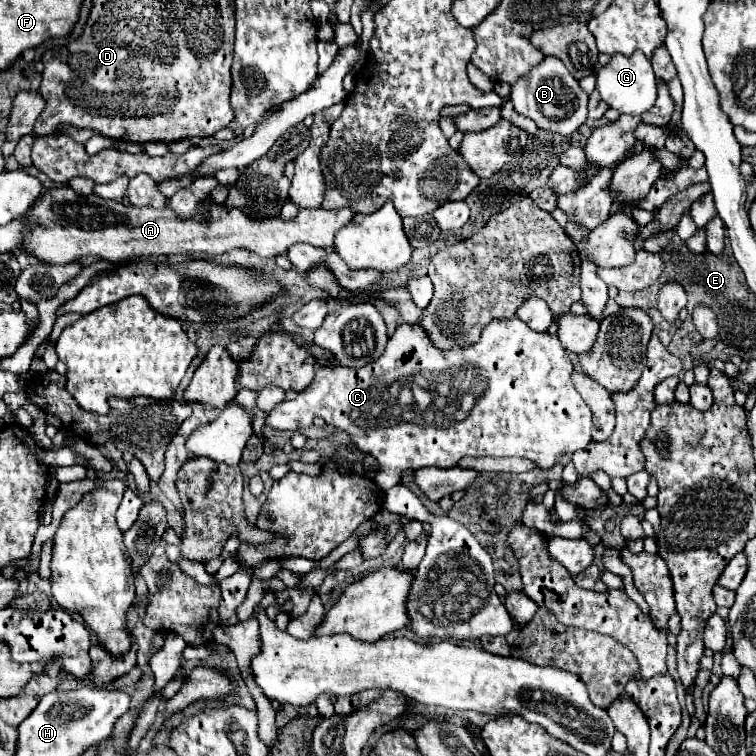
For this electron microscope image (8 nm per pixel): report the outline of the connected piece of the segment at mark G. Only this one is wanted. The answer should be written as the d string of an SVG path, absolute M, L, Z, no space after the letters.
M635 50L631 56L623 56L623 54L613 54L609 64L601 66L597 72L597 92L601 94L601 98L615 110L619 110L621 114L643 114L647 110L651 110L655 106L657 100L657 86L655 86L657 78L653 74L651 62L649 58Z

